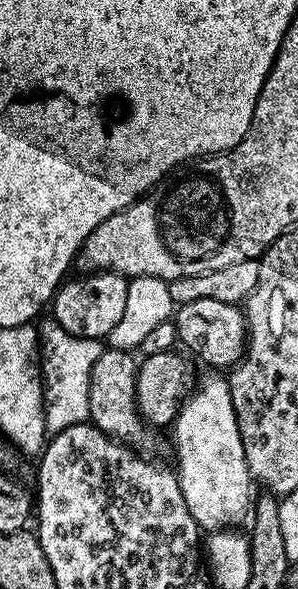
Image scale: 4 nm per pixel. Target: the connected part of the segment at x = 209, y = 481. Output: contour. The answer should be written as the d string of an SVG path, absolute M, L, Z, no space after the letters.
M218 371L207 374L183 401L172 432L174 453L178 456L176 476L184 503L188 503L188 511L192 511L199 530L217 531L241 526L238 524L247 520L252 509L252 482L232 407L229 380Z

